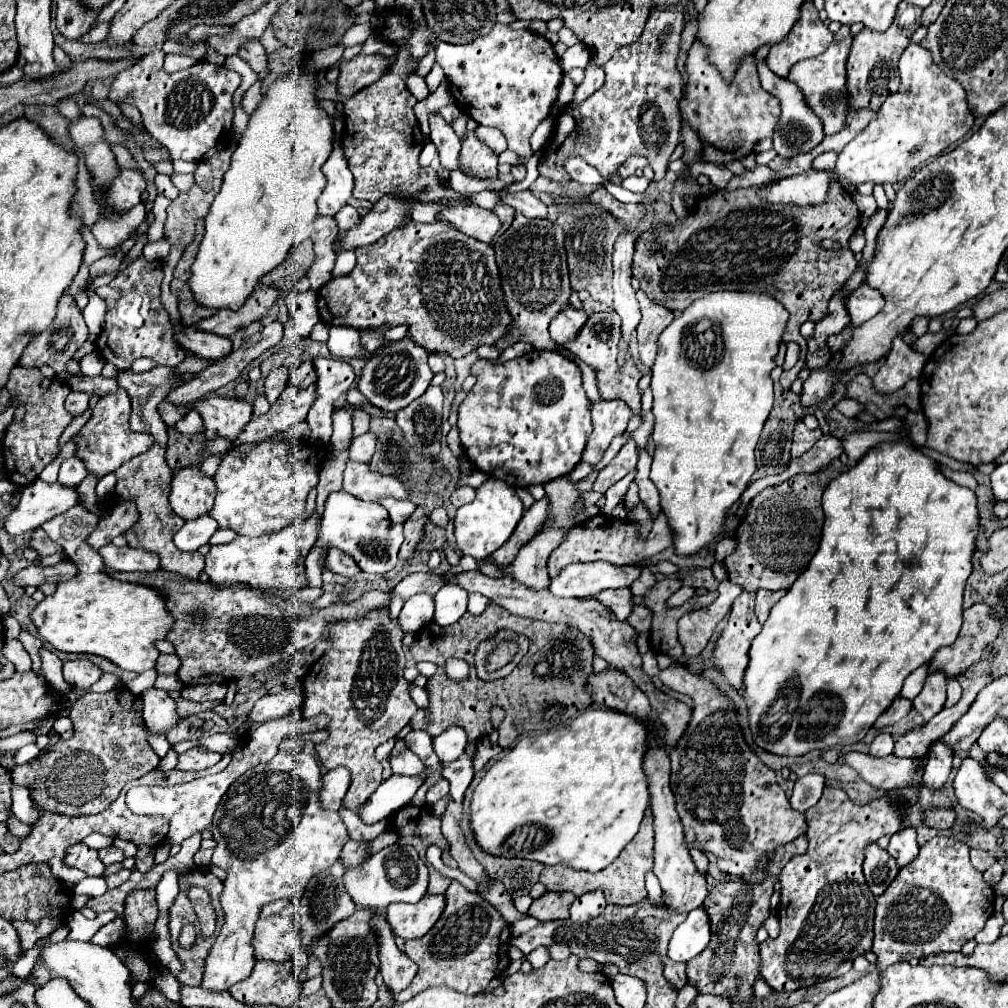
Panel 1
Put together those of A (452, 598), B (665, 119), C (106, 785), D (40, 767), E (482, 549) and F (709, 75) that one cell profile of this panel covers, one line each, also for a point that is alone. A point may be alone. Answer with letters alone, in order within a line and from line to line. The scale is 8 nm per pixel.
A
B
C D
E
F

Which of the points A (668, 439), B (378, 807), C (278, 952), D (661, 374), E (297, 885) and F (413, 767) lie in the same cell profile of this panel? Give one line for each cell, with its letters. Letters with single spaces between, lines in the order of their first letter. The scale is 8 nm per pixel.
A D
B
C
E
F

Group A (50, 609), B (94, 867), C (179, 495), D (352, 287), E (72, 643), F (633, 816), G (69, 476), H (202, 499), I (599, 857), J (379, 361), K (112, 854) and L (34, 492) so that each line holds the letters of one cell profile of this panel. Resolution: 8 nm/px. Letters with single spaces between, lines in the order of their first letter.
A E
B
C H
D
F I
G
J
K
L

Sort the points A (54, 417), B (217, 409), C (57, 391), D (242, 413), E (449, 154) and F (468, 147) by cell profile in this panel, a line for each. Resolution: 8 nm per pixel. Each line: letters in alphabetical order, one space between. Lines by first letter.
A C
B D
E
F

